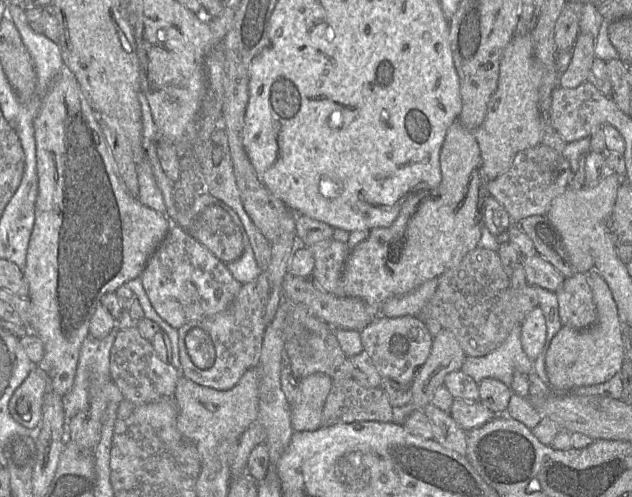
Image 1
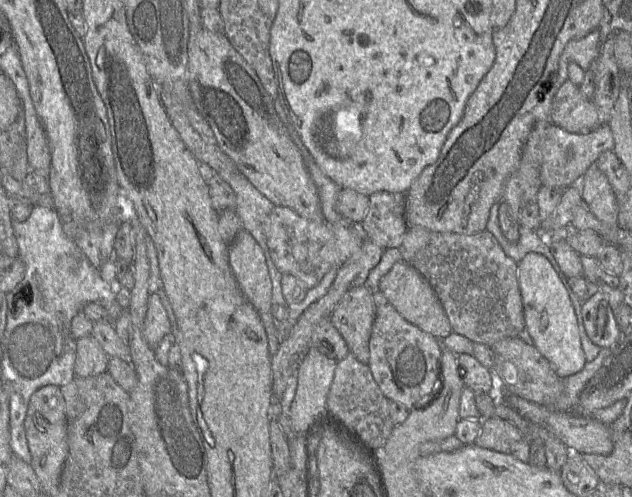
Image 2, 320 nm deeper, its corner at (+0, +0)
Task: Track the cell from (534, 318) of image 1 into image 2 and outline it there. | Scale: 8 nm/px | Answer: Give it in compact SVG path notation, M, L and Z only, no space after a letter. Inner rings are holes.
M528 253L518 263L518 280L525 327L533 339L533 346L548 360L559 377L566 378L580 372L586 364L586 358L576 313L551 263L542 254Z

